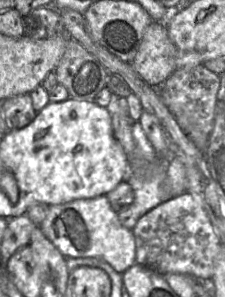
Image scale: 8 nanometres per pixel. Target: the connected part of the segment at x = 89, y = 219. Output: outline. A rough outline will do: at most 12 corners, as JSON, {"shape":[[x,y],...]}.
{"shape":[[107,195],[51,205],[39,227],[66,258],[136,263]]}

